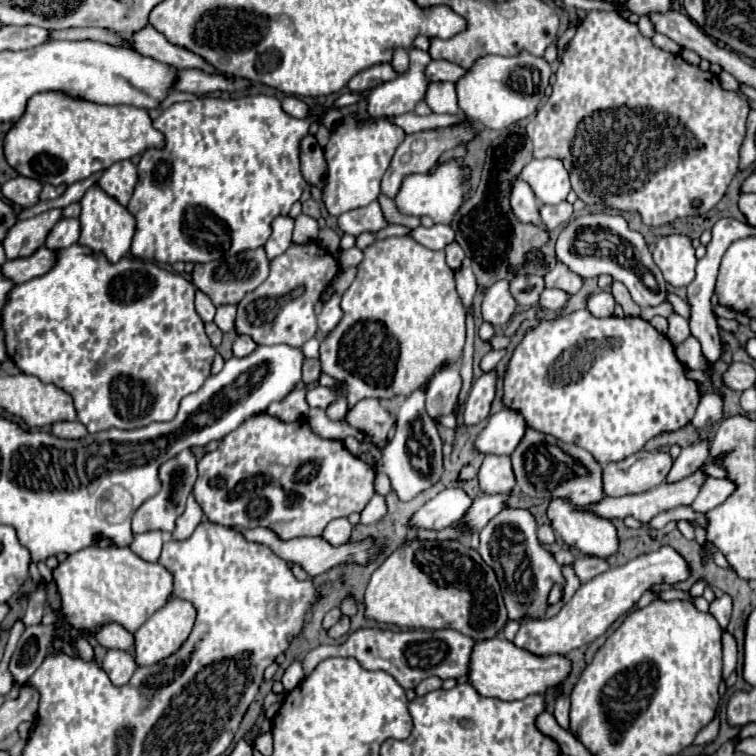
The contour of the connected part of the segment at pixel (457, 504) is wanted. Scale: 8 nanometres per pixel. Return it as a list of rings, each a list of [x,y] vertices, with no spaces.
[[[448,488],[436,498],[428,500],[416,514],[410,518],[410,528],[448,528],[458,522],[464,512],[470,508],[472,500],[460,488]]]

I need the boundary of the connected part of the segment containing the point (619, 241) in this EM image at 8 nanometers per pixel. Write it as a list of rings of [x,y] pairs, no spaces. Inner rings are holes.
[[[594,212],[576,216],[562,228],[554,248],[558,262],[566,264],[570,272],[582,278],[596,278],[600,274],[612,276],[612,280],[622,282],[630,290],[632,300],[642,308],[666,300],[666,280],[662,278],[662,272],[658,272],[644,236],[638,230],[632,230],[620,214]]]

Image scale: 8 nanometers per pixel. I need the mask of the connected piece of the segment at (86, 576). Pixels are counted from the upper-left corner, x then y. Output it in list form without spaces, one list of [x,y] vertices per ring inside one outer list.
[[[90,544],[90,548],[70,554],[52,570],[52,582],[60,594],[60,608],[56,614],[60,614],[60,620],[68,624],[68,628],[56,626],[52,638],[60,638],[72,648],[76,646],[76,640],[68,634],[70,628],[78,630],[84,638],[94,636],[102,624],[112,622],[124,626],[128,632],[136,632],[172,598],[174,592],[174,580],[162,564],[146,562],[128,546],[118,548],[116,544],[106,548]]]

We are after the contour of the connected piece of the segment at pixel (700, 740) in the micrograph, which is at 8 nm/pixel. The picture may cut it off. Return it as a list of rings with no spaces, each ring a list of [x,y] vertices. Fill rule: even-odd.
[[[716,710],[716,718],[714,718],[706,728],[702,728],[702,730],[698,732],[694,744],[708,744],[708,742],[712,742],[712,740],[718,736],[718,732],[720,732],[720,712]]]

